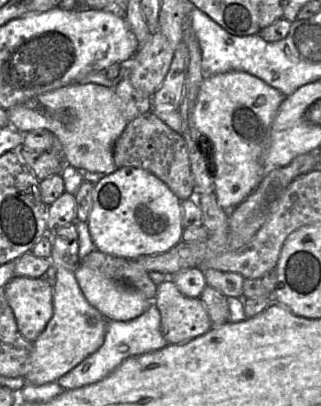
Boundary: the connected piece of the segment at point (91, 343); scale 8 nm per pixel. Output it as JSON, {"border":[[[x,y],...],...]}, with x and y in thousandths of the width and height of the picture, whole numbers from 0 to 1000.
{"border":[[[190,653],[171,658],[171,700],[165,704],[165,773],[134,818],[103,842],[93,897],[75,926],[81,943],[109,951],[178,938],[212,919],[271,877],[293,869],[324,842],[333,786],[262,732],[231,672]]]}

